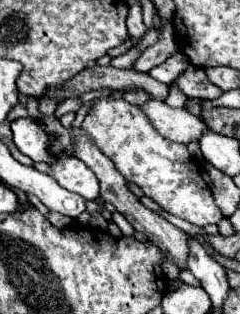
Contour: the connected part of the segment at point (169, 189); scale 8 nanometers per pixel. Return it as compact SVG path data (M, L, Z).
M121 97L95 99L93 107L83 119L81 129L113 161L115 169L127 181L139 185L141 191L167 213L199 227L219 223L223 219L197 163L191 161L187 147L159 135L139 105L131 105Z

